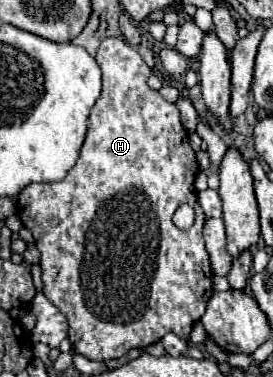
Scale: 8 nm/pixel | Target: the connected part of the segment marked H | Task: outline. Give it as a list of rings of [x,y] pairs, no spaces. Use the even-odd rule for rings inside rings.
[[[105,38],[99,46],[95,60],[103,72],[103,90],[101,90],[99,100],[91,108],[89,130],[87,130],[87,138],[83,142],[79,160],[61,182],[53,182],[53,184],[41,182],[41,184],[29,184],[27,188],[23,188],[19,198],[17,198],[17,216],[35,238],[35,246],[41,254],[39,264],[43,270],[43,294],[67,318],[69,342],[71,342],[73,352],[81,354],[89,360],[113,360],[113,358],[121,358],[131,348],[145,348],[153,342],[159,342],[167,332],[173,332],[179,338],[187,340],[193,324],[203,316],[207,300],[213,296],[213,270],[211,270],[209,256],[207,256],[205,242],[203,242],[203,234],[201,234],[205,214],[203,214],[201,206],[197,204],[197,196],[195,196],[195,174],[199,170],[199,164],[197,164],[195,152],[189,146],[189,134],[181,126],[177,106],[169,104],[159,92],[155,92],[147,86],[147,78],[151,76],[151,70],[147,68],[143,58],[137,54],[137,50],[131,48],[125,40]],[[181,204],[189,204],[195,210],[195,224],[189,230],[179,230],[171,220],[171,216],[175,214],[175,210]]]

